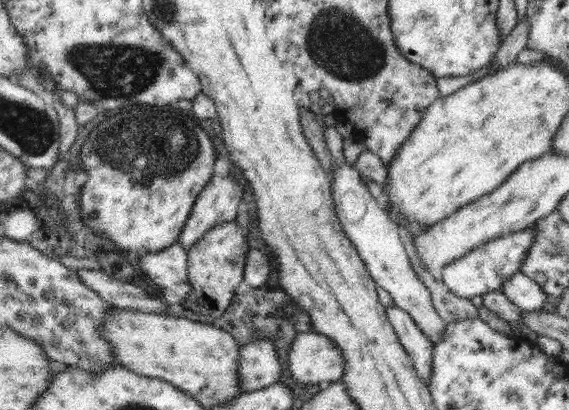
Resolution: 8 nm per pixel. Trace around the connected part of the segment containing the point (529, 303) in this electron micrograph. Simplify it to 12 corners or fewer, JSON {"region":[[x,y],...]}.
{"region":[[520,271],[500,289],[524,312],[543,310],[549,299]]}

